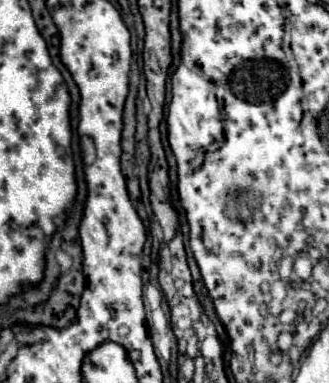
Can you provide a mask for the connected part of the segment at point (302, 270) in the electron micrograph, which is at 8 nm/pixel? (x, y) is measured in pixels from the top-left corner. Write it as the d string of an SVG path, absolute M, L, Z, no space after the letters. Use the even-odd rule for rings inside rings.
M303 261L303 263L296 263L294 265L294 273L302 282L308 280L312 275L313 263L310 261Z

